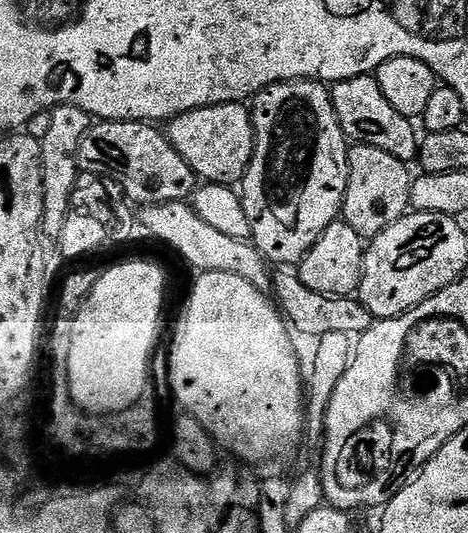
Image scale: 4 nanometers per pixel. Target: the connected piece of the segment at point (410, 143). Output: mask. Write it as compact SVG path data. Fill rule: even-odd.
M359 75L353 79L344 79L340 83L331 84L334 109L338 113L338 121L342 125L345 135L349 140L369 143L378 149L386 149L402 162L411 164L417 158L421 140L416 139L413 120L407 119L386 97L382 89L378 89L378 81L371 75Z

